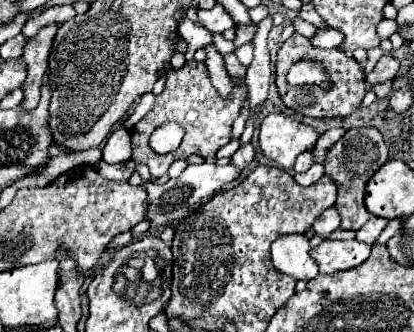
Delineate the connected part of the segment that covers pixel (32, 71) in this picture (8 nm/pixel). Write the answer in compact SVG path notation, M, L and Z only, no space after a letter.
M48 26L44 30L40 30L34 38L28 40L26 48L24 48L24 62L26 62L26 82L22 86L24 90L24 108L32 110L38 104L40 98L40 84L42 84L42 76L46 74L48 68L48 54L50 54L50 46L52 46L52 38L56 34L58 26Z

